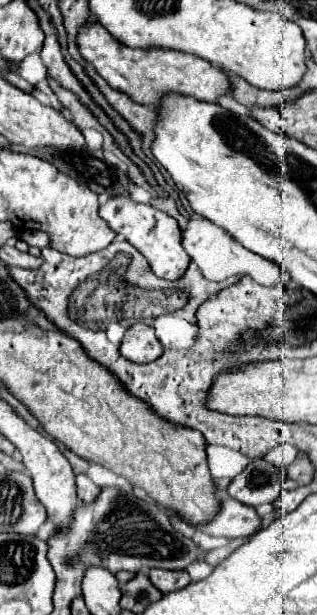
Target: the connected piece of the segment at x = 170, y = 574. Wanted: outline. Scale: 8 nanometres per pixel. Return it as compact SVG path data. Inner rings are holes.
M151 570L151 582L157 590L161 590L163 594L169 594L169 592L175 592L175 590L181 590L185 588L191 578L185 570L181 572L173 572L173 570Z

